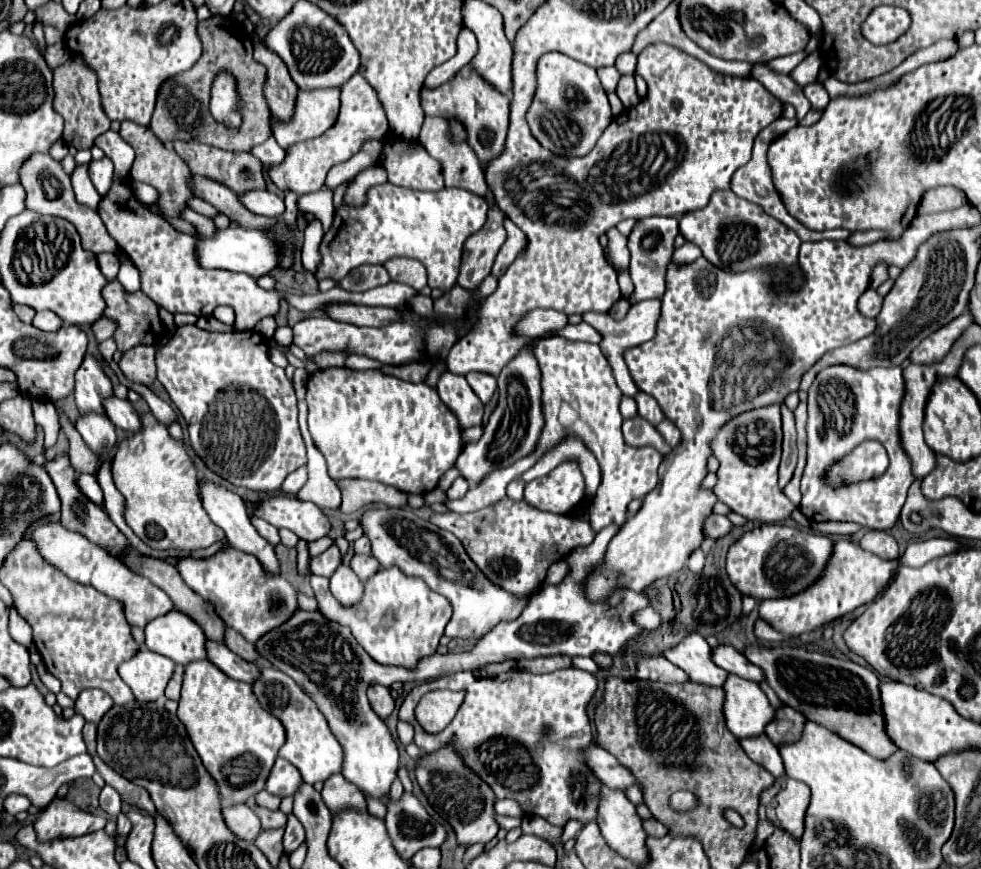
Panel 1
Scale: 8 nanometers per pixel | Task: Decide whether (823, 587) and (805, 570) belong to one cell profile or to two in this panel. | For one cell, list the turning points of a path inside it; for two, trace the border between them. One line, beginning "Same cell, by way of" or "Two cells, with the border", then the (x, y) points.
Two cells, with the border (760, 601), (793, 596), (811, 586), (817, 580), (817, 577), (822, 575), (822, 570), (824, 570), (828, 563), (829, 555), (832, 555), (834, 540)

